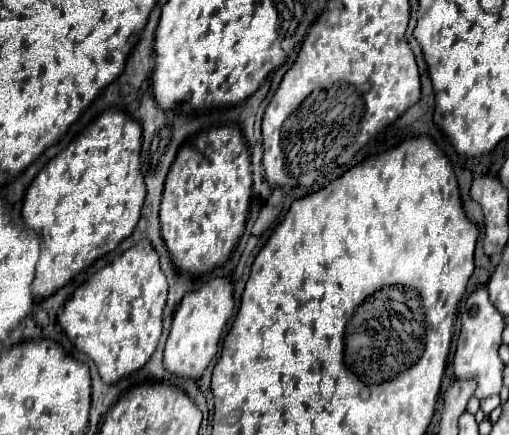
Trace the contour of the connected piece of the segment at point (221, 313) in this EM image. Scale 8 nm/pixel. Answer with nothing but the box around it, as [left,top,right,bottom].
[163,278,233,380]

